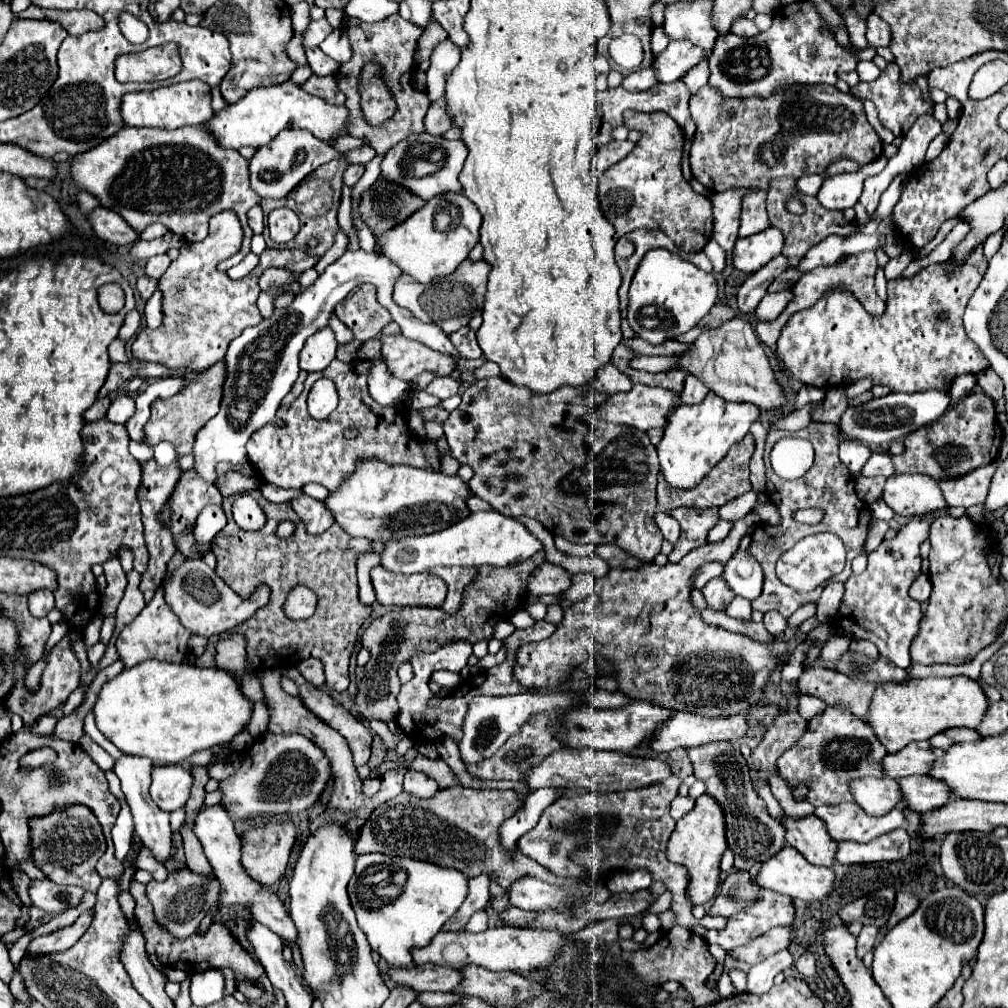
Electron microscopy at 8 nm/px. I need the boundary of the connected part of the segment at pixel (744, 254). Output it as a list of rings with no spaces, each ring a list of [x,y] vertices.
[[[775,227],[749,237],[739,237],[733,247],[733,267],[743,273],[753,273],[783,249],[783,233]]]

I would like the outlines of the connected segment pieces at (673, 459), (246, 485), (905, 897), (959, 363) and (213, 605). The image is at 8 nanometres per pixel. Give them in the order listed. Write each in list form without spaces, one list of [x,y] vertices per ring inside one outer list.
[[[709,393],[707,399],[699,405],[681,405],[679,409],[675,409],[667,419],[667,427],[663,429],[661,443],[655,447],[659,453],[661,475],[667,481],[667,485],[673,489],[685,489],[685,491],[693,489],[725,457],[729,447],[735,445],[739,439],[743,439],[743,435],[749,431],[749,427],[755,423],[757,417],[759,417],[759,407],[729,403],[725,399],[719,399],[719,395],[715,393]]]
[[[228,472],[217,477],[215,486],[225,498],[233,494],[256,489],[259,484],[255,477],[247,477],[237,472]]]
[[[897,891],[895,907],[893,907],[893,913],[889,917],[887,929],[893,929],[901,919],[909,917],[917,907],[919,907],[919,899],[911,891]]]
[[[983,247],[979,251],[971,253],[971,259],[951,279],[943,275],[943,263],[931,265],[923,271],[919,271],[911,279],[893,279],[889,281],[889,303],[881,317],[873,317],[865,313],[859,301],[851,293],[843,291],[831,291],[825,295],[815,307],[795,313],[787,327],[781,331],[781,337],[777,341],[777,353],[781,357],[781,363],[803,383],[813,387],[839,387],[847,383],[855,383],[863,377],[873,377],[877,385],[887,385],[891,391],[901,393],[915,393],[915,391],[927,391],[927,389],[939,389],[947,391],[957,375],[971,373],[977,375],[979,371],[987,369],[989,363],[983,357],[983,353],[975,347],[975,343],[965,335],[963,329],[963,313],[967,307],[967,301],[979,287],[983,275],[987,271],[987,261],[983,257]]]
[[[185,559],[179,569],[165,573],[163,593],[165,593],[167,605],[179,617],[183,627],[187,627],[191,633],[203,635],[203,637],[221,635],[225,631],[235,629],[239,623],[247,621],[257,609],[265,607],[271,597],[271,589],[267,585],[259,585],[251,593],[251,597],[241,599],[233,589],[227,587],[227,583],[221,577],[217,577],[217,573],[213,569],[209,569],[203,563],[203,559]]]

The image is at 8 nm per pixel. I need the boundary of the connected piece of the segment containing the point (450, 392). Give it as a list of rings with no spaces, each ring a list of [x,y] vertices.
[[[437,377],[433,379],[425,391],[431,391],[431,395],[439,397],[439,399],[447,399],[459,393],[459,381],[453,377]]]

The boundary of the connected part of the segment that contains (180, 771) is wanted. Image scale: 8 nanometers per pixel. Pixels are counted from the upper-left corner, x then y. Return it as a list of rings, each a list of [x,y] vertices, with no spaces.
[[[183,765],[155,767],[151,777],[151,797],[163,811],[175,811],[187,803],[193,777]]]

